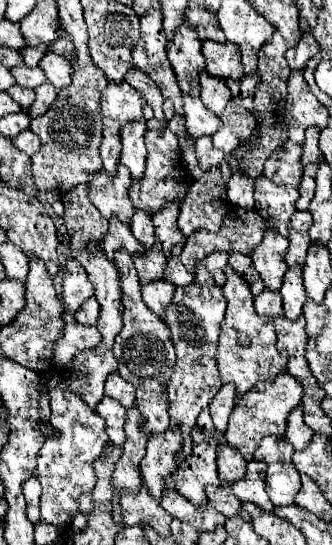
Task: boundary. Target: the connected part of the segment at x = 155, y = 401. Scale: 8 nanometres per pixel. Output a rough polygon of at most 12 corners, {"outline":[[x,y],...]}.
{"outline":[[118,252],[124,328],[112,352],[136,388],[146,436],[170,426],[170,328],[142,302],[132,256]]}

